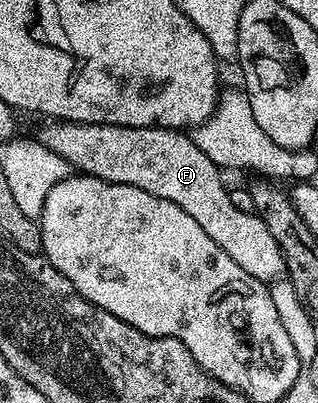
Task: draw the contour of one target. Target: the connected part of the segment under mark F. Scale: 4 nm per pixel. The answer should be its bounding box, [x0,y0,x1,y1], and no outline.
[37,120,285,283]

